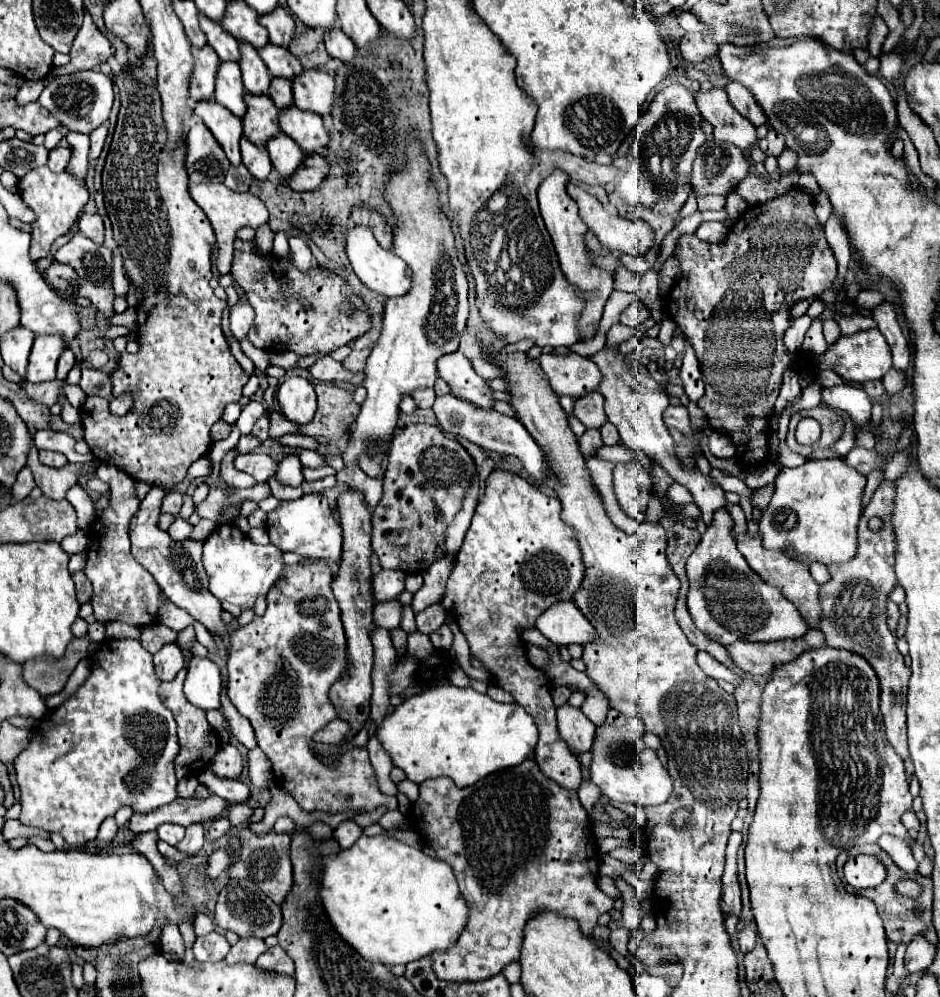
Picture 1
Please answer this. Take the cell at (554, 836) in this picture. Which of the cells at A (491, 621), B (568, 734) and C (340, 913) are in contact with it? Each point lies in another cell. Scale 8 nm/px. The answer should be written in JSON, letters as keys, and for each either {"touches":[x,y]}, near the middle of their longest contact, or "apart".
{"A":{"touches":[551,777]},"B":"apart","C":{"touches":[463,898]}}

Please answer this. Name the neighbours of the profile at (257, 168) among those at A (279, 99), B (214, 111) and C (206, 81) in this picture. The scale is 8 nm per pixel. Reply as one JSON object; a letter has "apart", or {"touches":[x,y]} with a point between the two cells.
{"A":"apart","B":{"touches":[240,149]},"C":"apart"}

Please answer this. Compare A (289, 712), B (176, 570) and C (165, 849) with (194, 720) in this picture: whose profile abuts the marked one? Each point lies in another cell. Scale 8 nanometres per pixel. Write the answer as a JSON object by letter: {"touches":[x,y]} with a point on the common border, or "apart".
{"A":"apart","B":"apart","C":"apart"}

